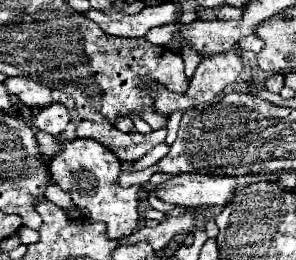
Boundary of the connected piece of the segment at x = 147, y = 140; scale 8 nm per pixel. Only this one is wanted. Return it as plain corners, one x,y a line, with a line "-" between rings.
78,121
76,127
76,137
86,137
86,139
94,139
98,143
102,143
104,147
108,147
120,161
138,161
140,157
144,157
152,147
156,147
158,143
162,143
166,139
166,127
152,131
148,135
138,133
138,131
130,131
124,133
116,127
112,127
112,123
94,123
94,121

